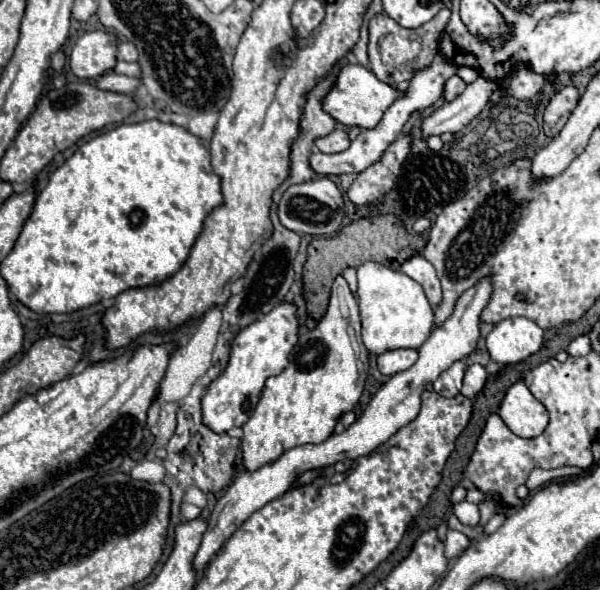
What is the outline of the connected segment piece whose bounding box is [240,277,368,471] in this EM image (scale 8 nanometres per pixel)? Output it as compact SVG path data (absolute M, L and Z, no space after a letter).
M336 277L326 315L316 329L300 335L300 341L290 353L290 365L266 381L254 415L242 425L244 435L240 445L246 471L256 471L278 461L282 453L298 445L324 443L334 433L342 413L356 407L368 377L368 351L360 331L358 301L344 277Z

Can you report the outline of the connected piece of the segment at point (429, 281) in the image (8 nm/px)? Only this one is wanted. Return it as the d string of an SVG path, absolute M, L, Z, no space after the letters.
M414 255L412 259L408 259L402 265L402 273L406 273L408 277L412 277L416 283L422 285L432 309L436 309L442 303L442 287L440 287L440 279L434 271L434 267L422 257L422 255Z

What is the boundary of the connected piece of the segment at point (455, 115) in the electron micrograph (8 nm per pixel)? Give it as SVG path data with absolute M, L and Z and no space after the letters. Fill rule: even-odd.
M478 77L474 83L466 87L462 95L458 95L458 99L454 99L454 103L444 103L444 107L436 109L430 117L424 119L422 123L424 137L442 135L446 131L450 133L462 131L486 107L490 91L494 91L494 83Z

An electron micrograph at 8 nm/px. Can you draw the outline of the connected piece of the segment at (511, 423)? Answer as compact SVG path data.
M522 381L514 383L506 391L498 415L518 437L538 437L548 425L548 413L544 405L530 393L530 389Z

